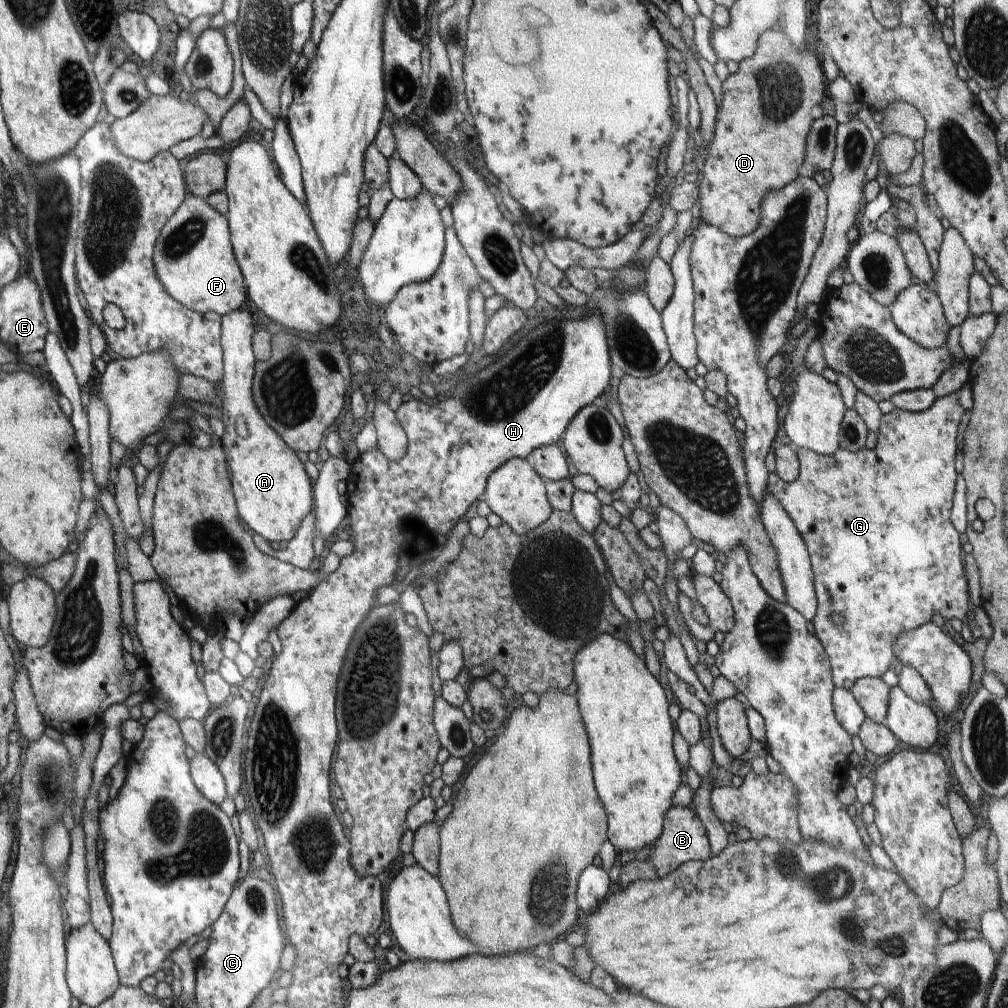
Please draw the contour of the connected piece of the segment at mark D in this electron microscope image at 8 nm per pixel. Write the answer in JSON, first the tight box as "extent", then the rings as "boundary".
{"extent":[695,28,828,238],"boundary":[[[778,28],[768,29],[766,32],[760,34],[758,48],[754,52],[754,56],[739,62],[738,72],[729,75],[726,80],[722,81],[723,99],[722,104],[717,107],[718,122],[716,122],[716,128],[714,129],[714,140],[704,150],[704,170],[700,173],[700,185],[698,186],[700,196],[695,211],[700,214],[701,220],[704,220],[706,224],[716,226],[718,230],[722,230],[722,232],[734,238],[752,234],[752,230],[756,230],[756,226],[758,226],[758,222],[760,221],[760,204],[762,204],[764,194],[770,192],[770,190],[780,190],[780,188],[784,188],[784,186],[800,177],[798,168],[804,163],[806,138],[808,138],[810,126],[814,122],[814,118],[812,118],[810,112],[814,106],[820,106],[822,104],[823,98],[828,94],[827,85],[828,83],[824,73],[820,68],[818,56],[816,56],[813,50],[808,49],[806,46],[804,46],[804,50],[794,50],[794,46],[790,44],[790,40]]]}

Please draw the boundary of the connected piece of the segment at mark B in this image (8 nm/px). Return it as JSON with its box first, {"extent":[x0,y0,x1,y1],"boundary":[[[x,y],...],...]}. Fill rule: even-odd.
{"extent":[649,807,711,878],"boundary":[[[670,807],[663,820],[662,834],[649,847],[651,848],[649,860],[653,864],[656,874],[658,874],[657,878],[668,876],[672,870],[676,870],[685,862],[697,860],[704,862],[711,857],[711,846],[708,838],[706,838],[706,829],[689,807]]]}

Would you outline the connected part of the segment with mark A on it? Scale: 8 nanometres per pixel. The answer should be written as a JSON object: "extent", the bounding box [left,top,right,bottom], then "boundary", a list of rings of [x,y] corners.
{"extent":[220,308,314,542],"boundary":[[[236,308],[228,314],[221,316],[220,336],[223,350],[223,375],[224,390],[223,423],[225,432],[221,438],[226,464],[230,468],[230,476],[234,498],[241,520],[245,525],[260,534],[268,542],[284,542],[292,540],[300,528],[300,522],[313,512],[314,496],[310,478],[304,470],[304,465],[298,459],[296,453],[266,424],[262,414],[258,412],[258,406],[252,398],[252,384],[256,358],[254,358],[251,345],[254,326],[252,315],[243,308]]]}

